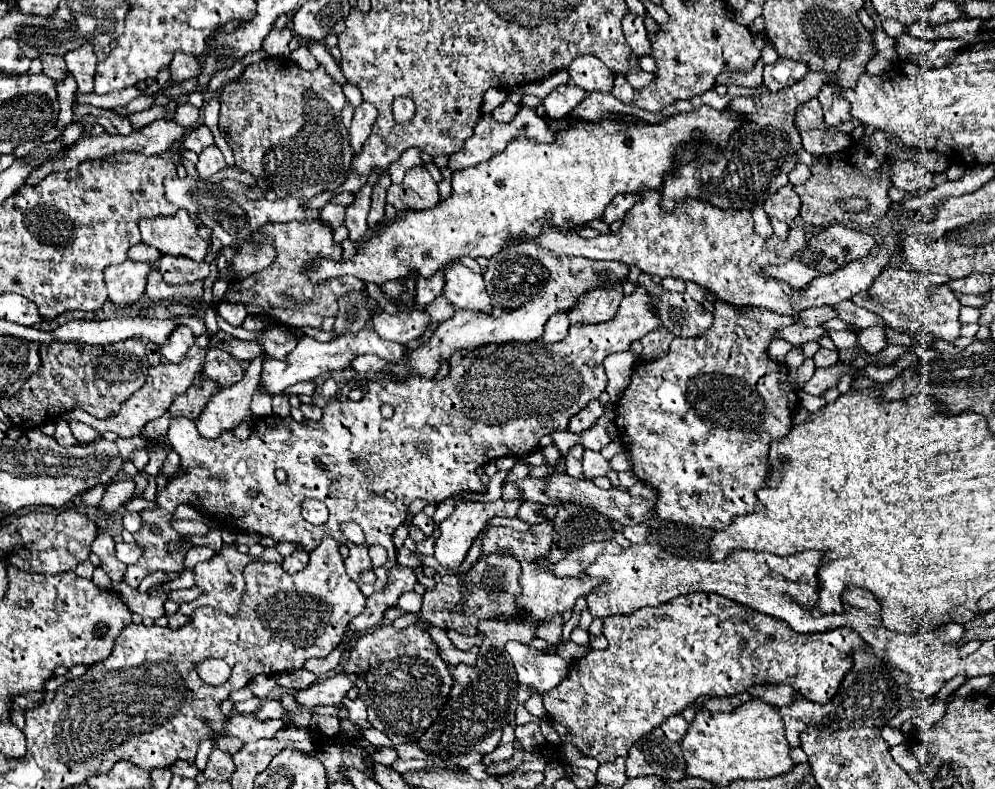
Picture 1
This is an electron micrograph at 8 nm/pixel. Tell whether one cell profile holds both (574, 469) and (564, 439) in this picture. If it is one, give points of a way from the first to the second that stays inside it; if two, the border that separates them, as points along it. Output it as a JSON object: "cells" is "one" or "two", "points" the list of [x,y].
{"cells":"two","points":[[565,461],[567,454],[570,454],[570,451],[574,449],[575,446],[582,445]]}

